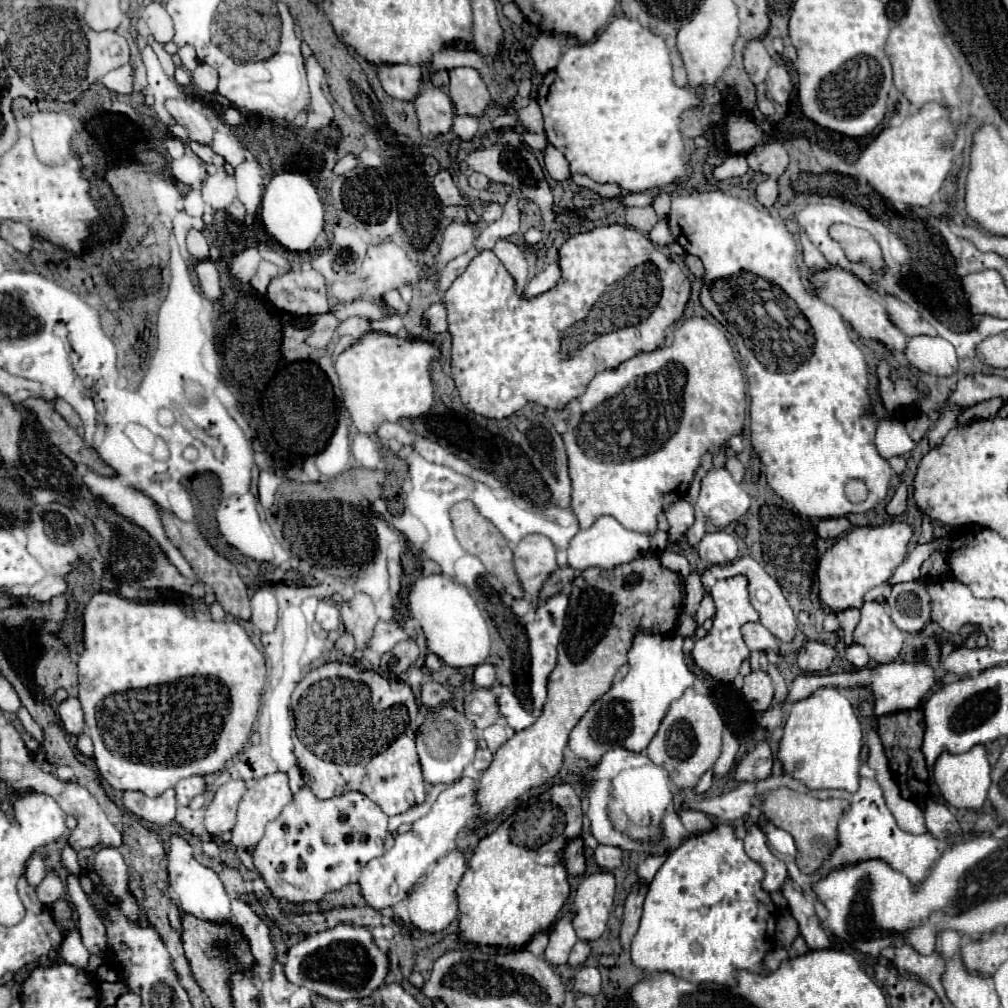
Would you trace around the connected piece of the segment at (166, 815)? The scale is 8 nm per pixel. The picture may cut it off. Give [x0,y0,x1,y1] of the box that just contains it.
[123,788,177,824]

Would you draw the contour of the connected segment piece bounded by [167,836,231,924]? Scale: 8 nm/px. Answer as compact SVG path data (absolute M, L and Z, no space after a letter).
M171 836L171 850L167 854L167 864L169 864L171 894L179 898L181 910L185 914L191 914L199 920L207 920L207 922L215 922L215 924L231 922L231 898L227 896L219 876L211 868L201 866L193 858L193 846L187 840L183 840L179 836Z

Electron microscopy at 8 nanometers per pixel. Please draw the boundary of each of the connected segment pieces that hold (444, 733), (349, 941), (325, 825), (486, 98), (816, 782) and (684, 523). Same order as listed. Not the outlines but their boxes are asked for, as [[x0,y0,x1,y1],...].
[[417,706,477,786],[283,926,389,1000],[253,788,387,904],[449,68,493,118],[779,688,863,792],[667,500,695,542]]

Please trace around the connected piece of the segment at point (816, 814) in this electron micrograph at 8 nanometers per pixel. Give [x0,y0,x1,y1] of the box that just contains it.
[757,788,849,872]

